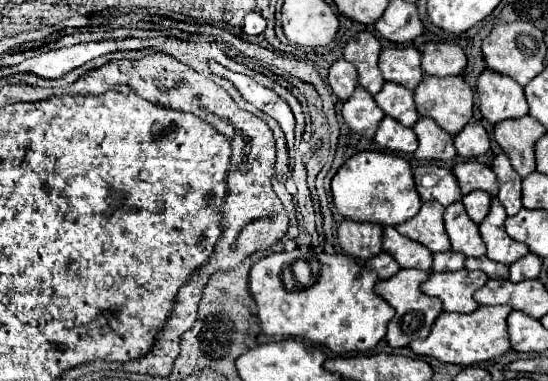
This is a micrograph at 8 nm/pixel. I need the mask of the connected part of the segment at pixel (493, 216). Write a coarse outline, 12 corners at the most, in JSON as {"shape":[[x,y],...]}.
{"shape":[[493,198],[479,232],[487,258],[509,266],[529,252],[505,234],[507,212]]}

